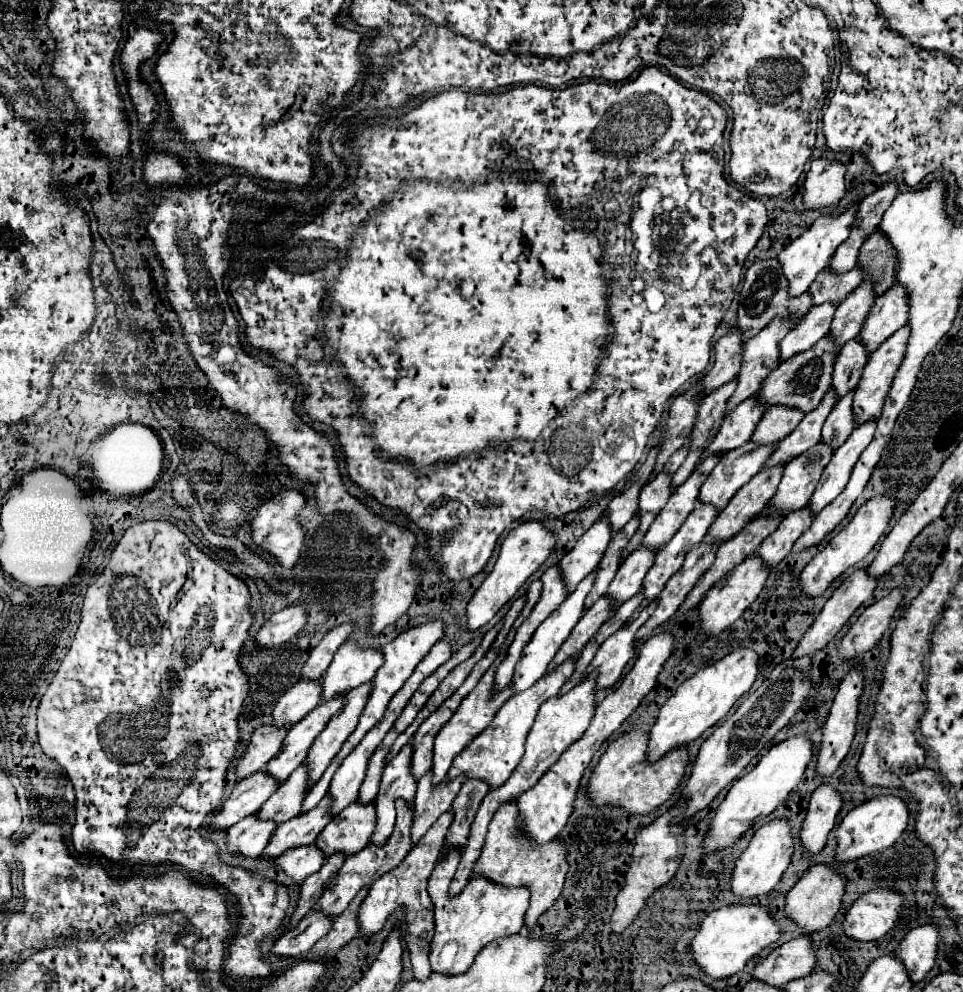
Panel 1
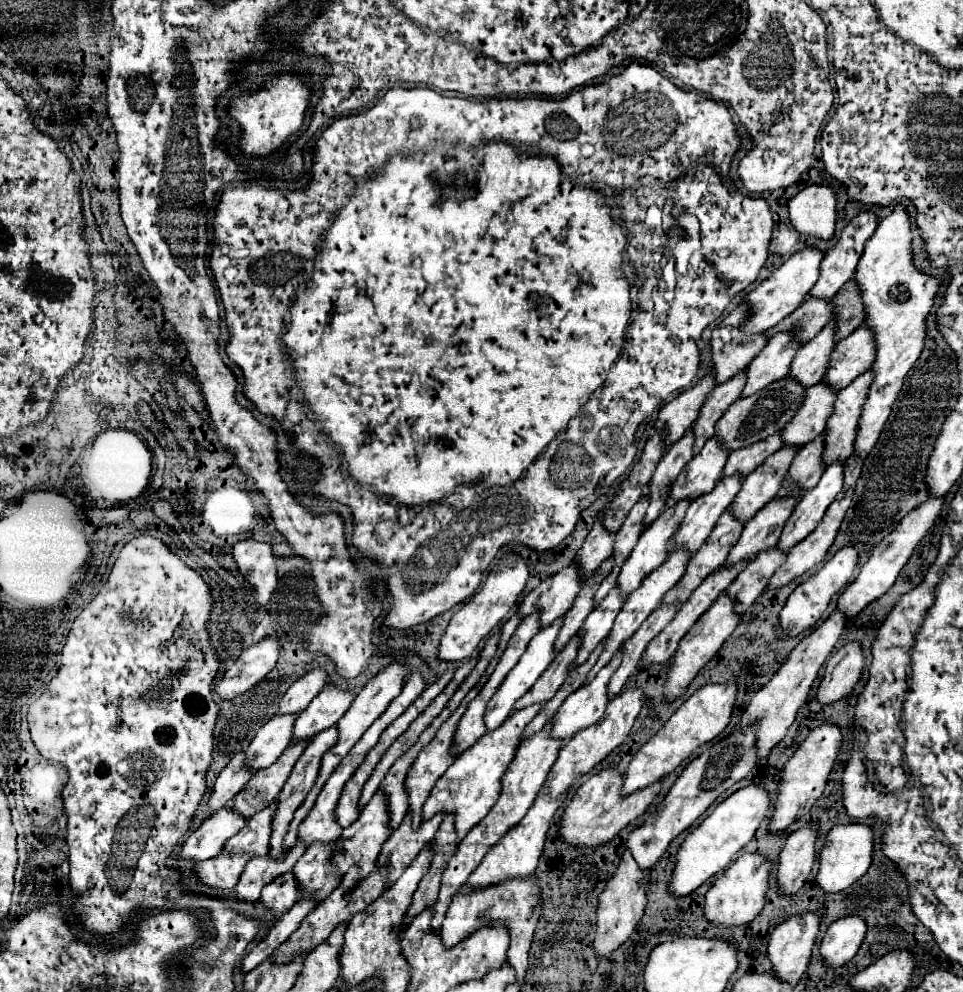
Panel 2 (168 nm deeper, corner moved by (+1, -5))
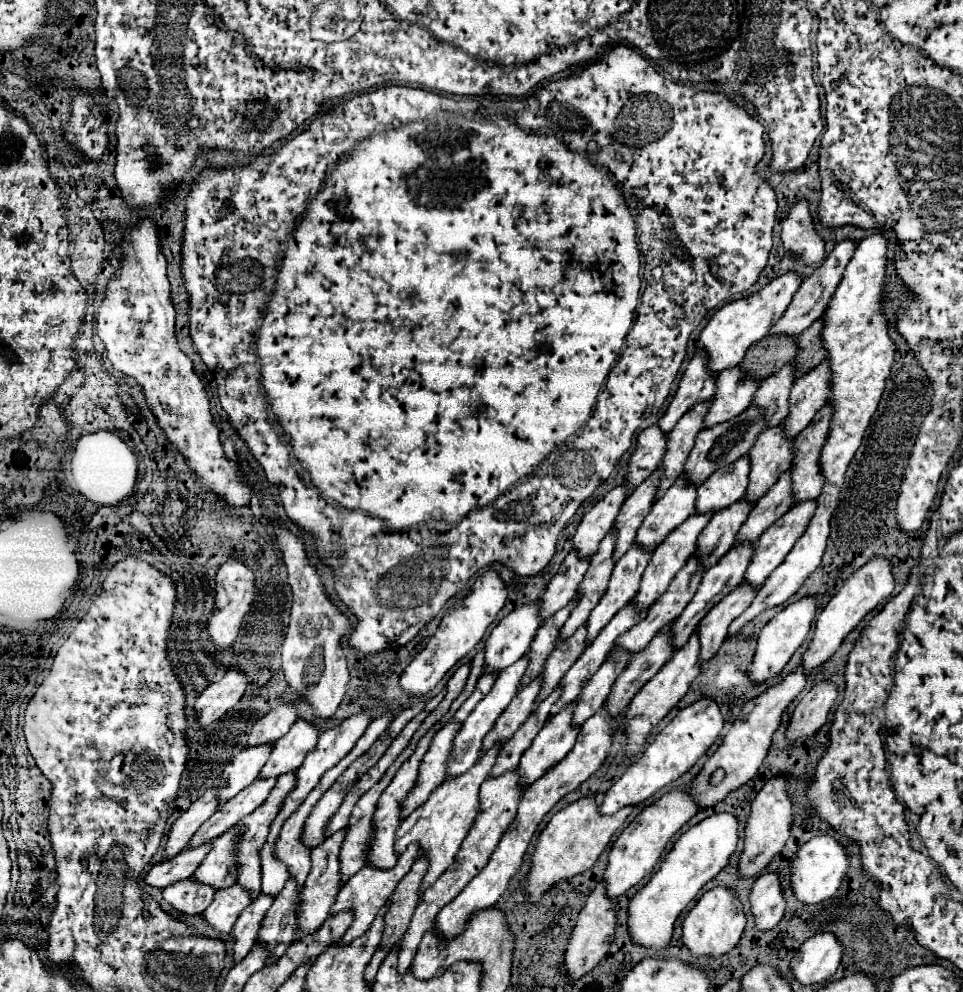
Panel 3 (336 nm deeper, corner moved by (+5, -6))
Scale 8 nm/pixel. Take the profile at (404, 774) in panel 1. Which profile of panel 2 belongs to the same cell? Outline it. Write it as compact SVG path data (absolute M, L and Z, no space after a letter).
M378 791L374 793L374 797L370 799L370 803L362 809L360 817L356 819L356 823L352 823L350 827L346 827L340 835L340 845L342 845L342 853L336 853L336 859L332 859L332 863L336 863L336 873L340 875L340 879L348 873L348 869L352 865L360 867L360 879L364 879L364 875L370 875L374 871L374 861L382 849L382 843L392 835L392 829L388 827L388 807L384 803L384 793Z

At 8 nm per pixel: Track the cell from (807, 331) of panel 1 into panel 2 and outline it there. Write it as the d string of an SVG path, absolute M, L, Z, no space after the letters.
M778 333L768 339L766 347L746 365L746 385L740 397L748 397L776 379L784 379L798 349L800 343L796 343L794 333Z

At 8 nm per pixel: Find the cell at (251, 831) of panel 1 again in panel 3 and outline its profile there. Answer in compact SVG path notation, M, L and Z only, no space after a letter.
M194 878L174 882L174 884L166 886L164 892L162 892L164 900L170 906L174 906L178 912L184 912L184 914L190 914L190 916L202 914L210 906L214 894L216 894L214 886L198 882Z

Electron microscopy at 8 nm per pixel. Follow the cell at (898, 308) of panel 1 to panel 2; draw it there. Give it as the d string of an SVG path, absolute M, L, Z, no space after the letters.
M860 325L852 335L838 341L824 375L824 383L834 391L844 389L858 375L866 373L876 357L876 343L872 331L866 325Z

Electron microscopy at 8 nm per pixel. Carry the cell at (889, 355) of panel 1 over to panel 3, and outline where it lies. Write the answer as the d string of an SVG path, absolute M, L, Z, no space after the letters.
M822 406L814 420L796 436L796 458L792 462L792 486L794 486L794 500L810 500L818 498L824 486L824 474L820 468L822 448L828 440L830 420L832 420L832 406Z

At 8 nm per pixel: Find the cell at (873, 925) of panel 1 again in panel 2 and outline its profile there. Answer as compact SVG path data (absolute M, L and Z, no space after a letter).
M842 917L834 921L820 941L822 963L830 969L846 965L856 955L866 931L868 927L860 917Z

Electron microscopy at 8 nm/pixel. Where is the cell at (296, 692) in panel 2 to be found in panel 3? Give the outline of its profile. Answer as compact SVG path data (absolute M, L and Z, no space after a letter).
M284 702L254 722L248 744L274 744L298 720L298 702Z

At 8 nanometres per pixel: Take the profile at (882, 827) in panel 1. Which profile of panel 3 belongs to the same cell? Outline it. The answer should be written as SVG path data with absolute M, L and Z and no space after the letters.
M818 834L812 840L808 840L798 852L796 858L790 860L790 872L792 872L792 890L796 894L796 898L800 902L806 904L816 904L822 900L828 900L830 896L834 896L838 892L838 888L842 886L848 868L850 868L850 854L846 850L844 844L840 844L836 838L826 836L826 834Z

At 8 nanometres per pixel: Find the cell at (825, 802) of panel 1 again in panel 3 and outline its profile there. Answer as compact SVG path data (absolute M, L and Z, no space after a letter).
M766 872L754 882L750 892L750 904L758 930L772 930L782 920L786 910L786 898L780 872Z

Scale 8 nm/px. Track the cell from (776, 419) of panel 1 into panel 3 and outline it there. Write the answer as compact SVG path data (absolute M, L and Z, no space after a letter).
M742 456L732 464L732 468L720 468L698 486L698 500L696 512L706 510L720 510L728 504L734 504L746 494L748 488L748 474L750 474L750 456Z

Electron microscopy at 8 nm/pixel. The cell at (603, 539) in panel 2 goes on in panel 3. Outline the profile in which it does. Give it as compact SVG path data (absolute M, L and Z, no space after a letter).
M570 552L558 572L552 576L544 598L544 618L564 608L578 594L578 584L590 566L590 558L578 558L578 552Z

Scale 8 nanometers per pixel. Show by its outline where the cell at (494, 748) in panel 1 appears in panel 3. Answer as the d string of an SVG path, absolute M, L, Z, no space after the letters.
M496 742L490 750L482 754L482 758L464 774L444 780L432 794L430 798L416 808L398 828L396 832L396 852L400 854L408 844L418 842L420 844L420 854L424 854L430 860L428 874L422 880L420 894L452 864L456 858L456 852L460 850L460 844L464 842L464 836L468 836L478 812L480 812L480 784L490 776L490 770L498 758L498 752L502 748L502 742Z

